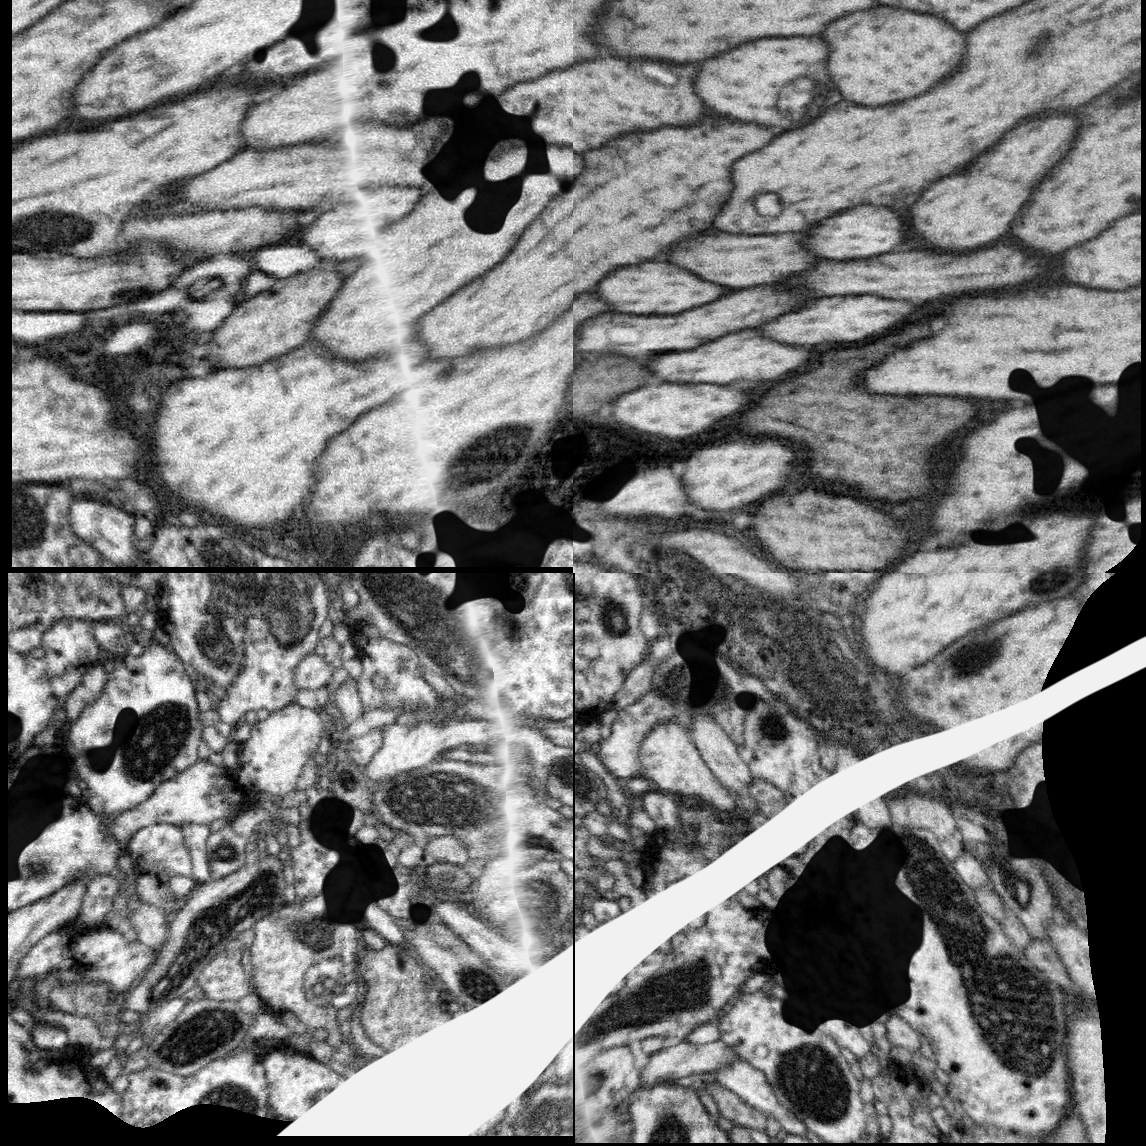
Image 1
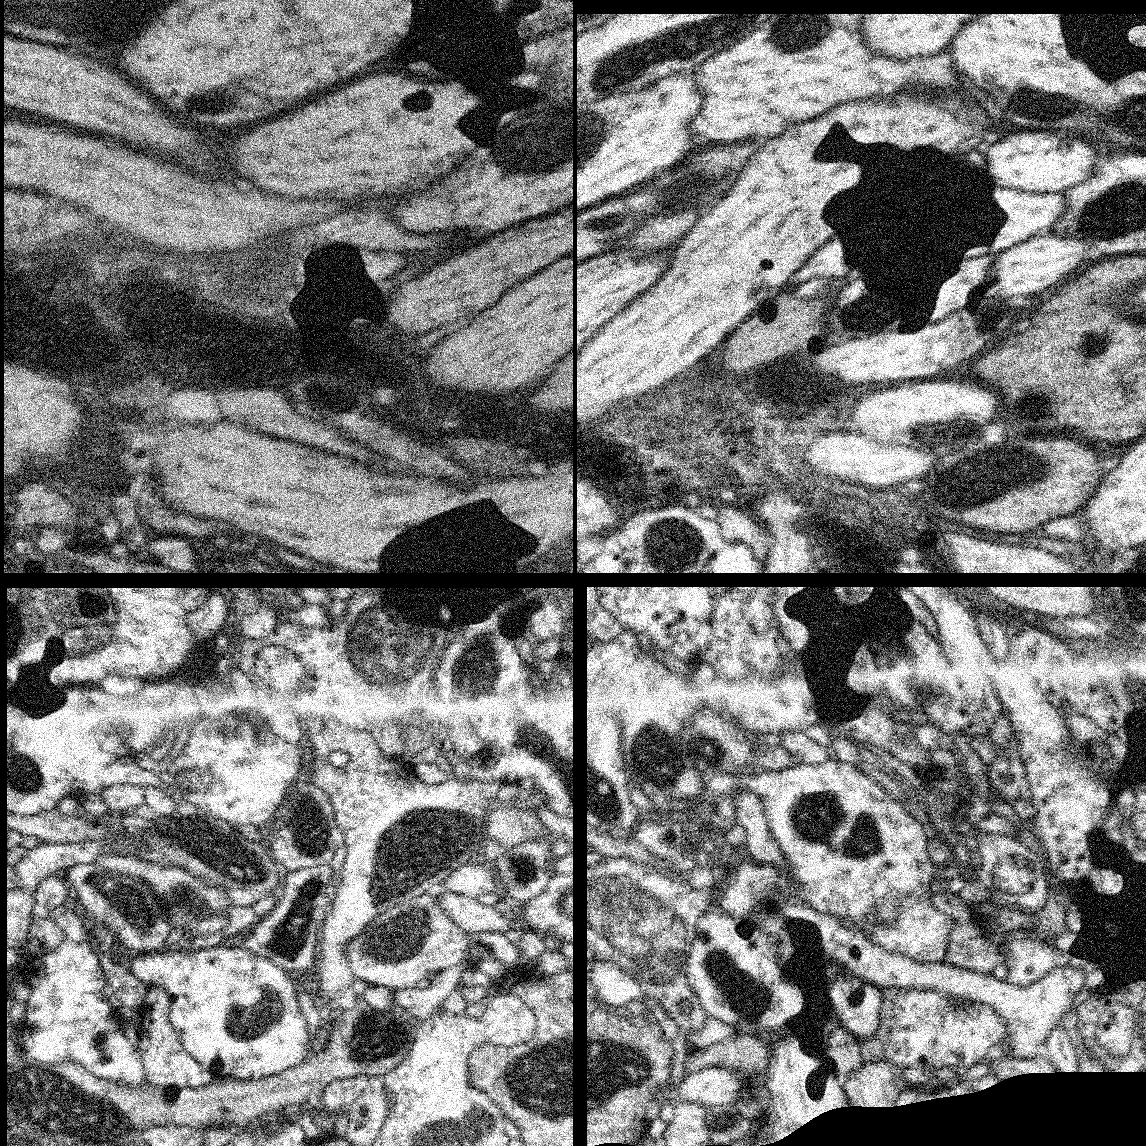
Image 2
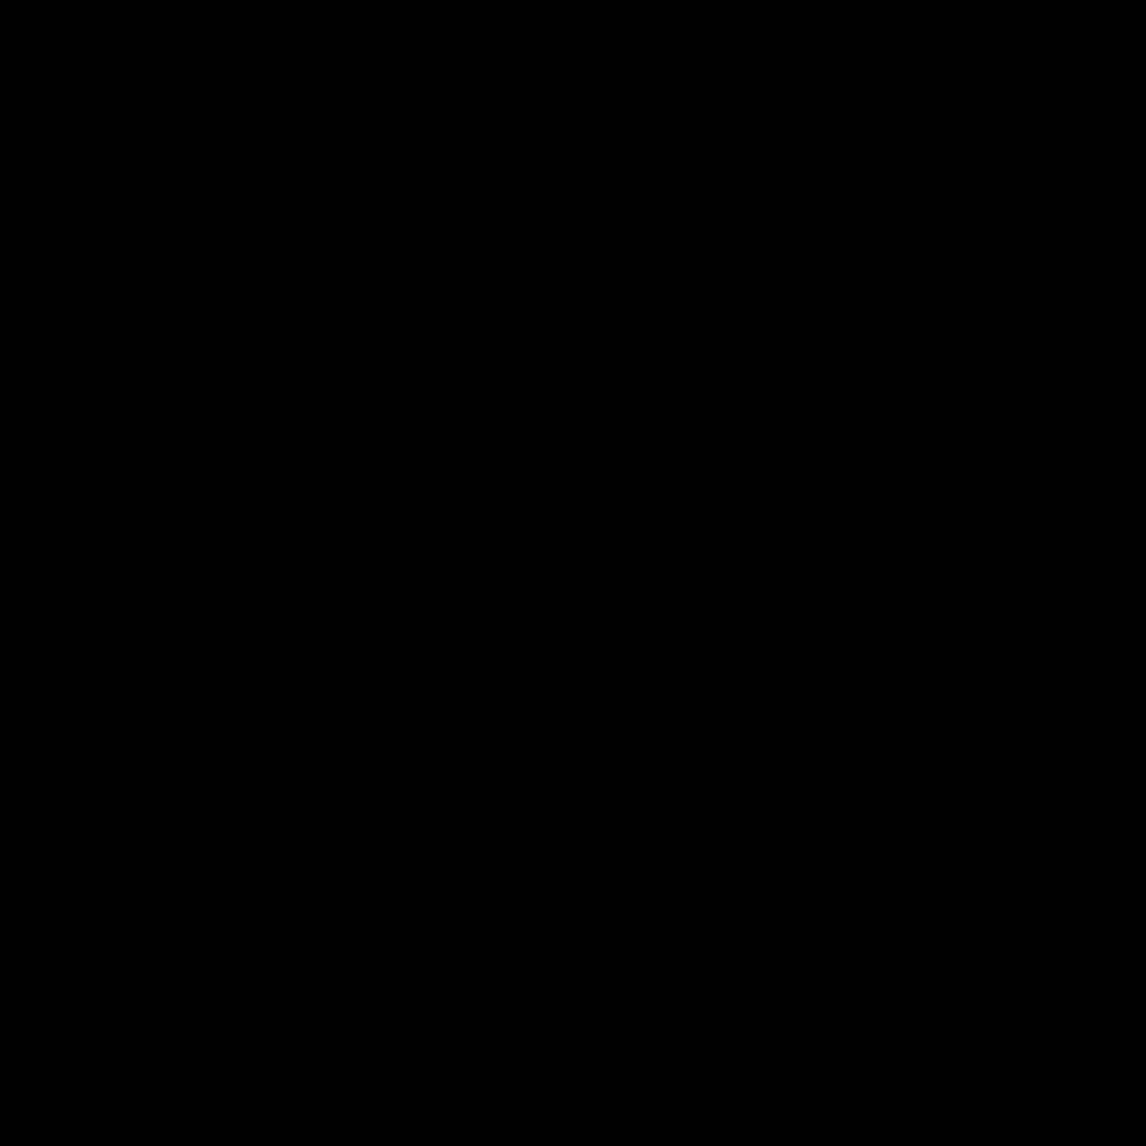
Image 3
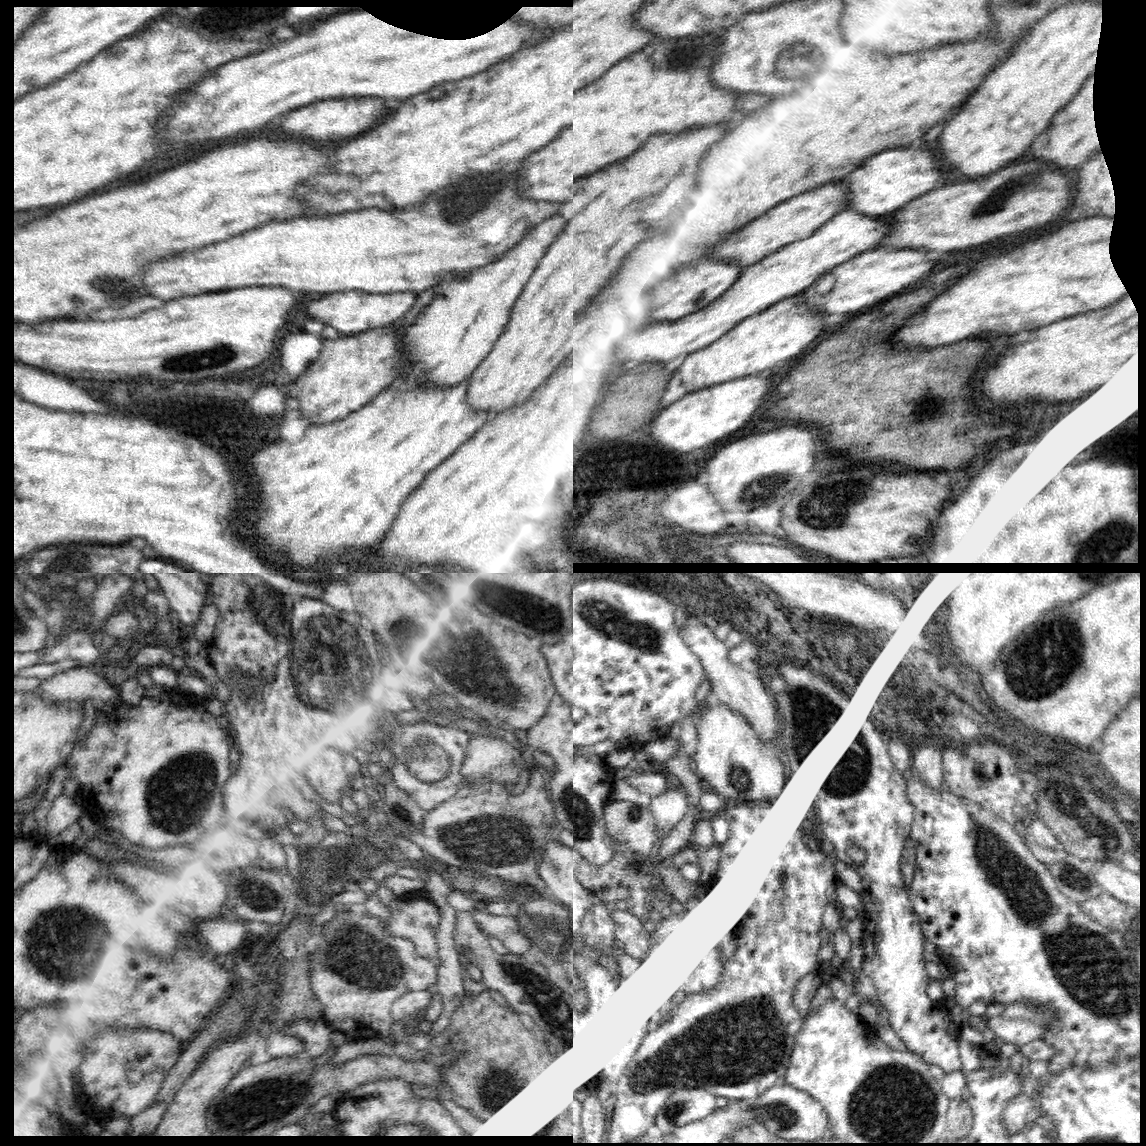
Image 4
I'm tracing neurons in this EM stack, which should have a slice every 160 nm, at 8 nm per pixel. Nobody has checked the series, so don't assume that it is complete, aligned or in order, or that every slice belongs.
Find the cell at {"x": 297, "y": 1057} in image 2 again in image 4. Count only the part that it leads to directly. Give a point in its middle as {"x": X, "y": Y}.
{"x": 121, "y": 1076}

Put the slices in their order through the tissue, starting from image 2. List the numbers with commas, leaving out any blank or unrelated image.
2, 4, 1

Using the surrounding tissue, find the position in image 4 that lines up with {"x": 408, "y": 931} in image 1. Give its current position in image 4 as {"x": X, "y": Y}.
{"x": 499, "y": 976}

